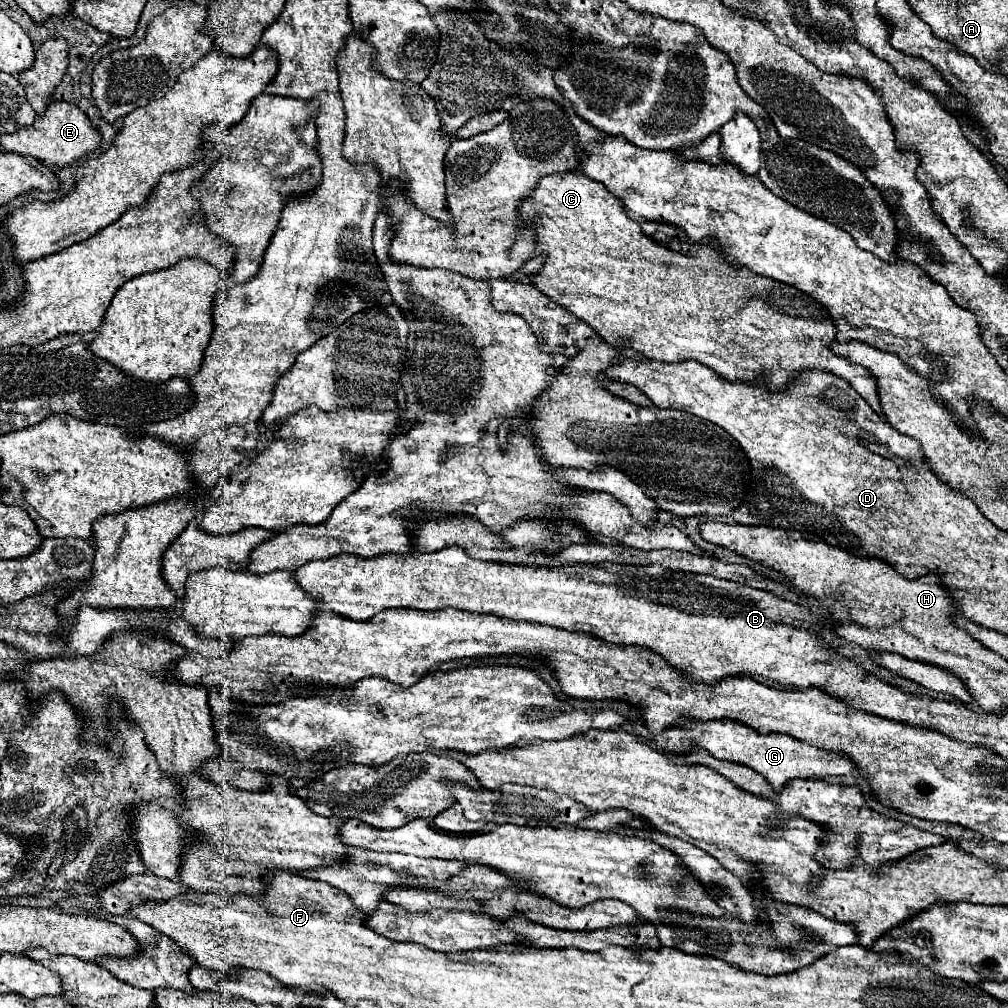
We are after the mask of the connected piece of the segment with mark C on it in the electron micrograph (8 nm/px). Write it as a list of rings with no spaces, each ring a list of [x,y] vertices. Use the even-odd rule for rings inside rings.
[[[581,171],[541,177],[531,197],[521,201],[519,217],[531,221],[537,245],[535,253],[545,255],[539,273],[529,277],[531,283],[543,295],[589,323],[607,343],[631,347],[647,359],[665,363],[695,359],[731,383],[759,381],[771,391],[785,391],[799,373],[821,369],[847,381],[875,413],[885,417],[875,377],[863,365],[855,365],[847,357],[833,353],[831,345],[837,341],[835,321],[807,293],[749,269],[729,265],[721,247],[715,245],[703,245],[697,255],[689,257],[655,243],[655,239],[645,237],[637,221],[627,217],[623,203],[615,195]]]

